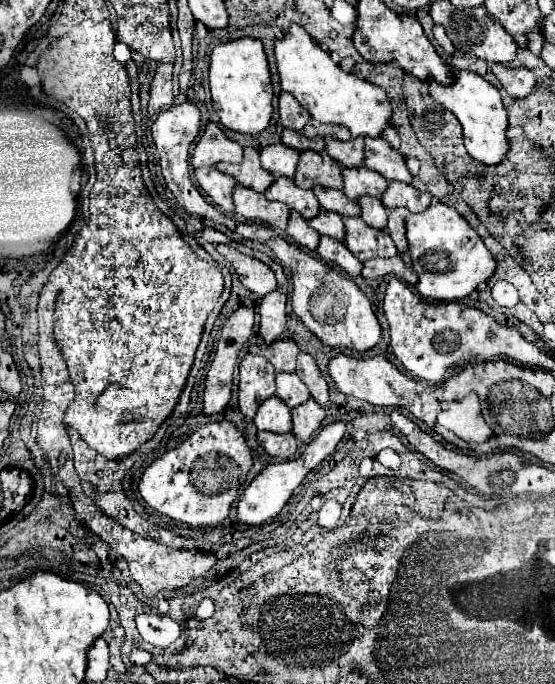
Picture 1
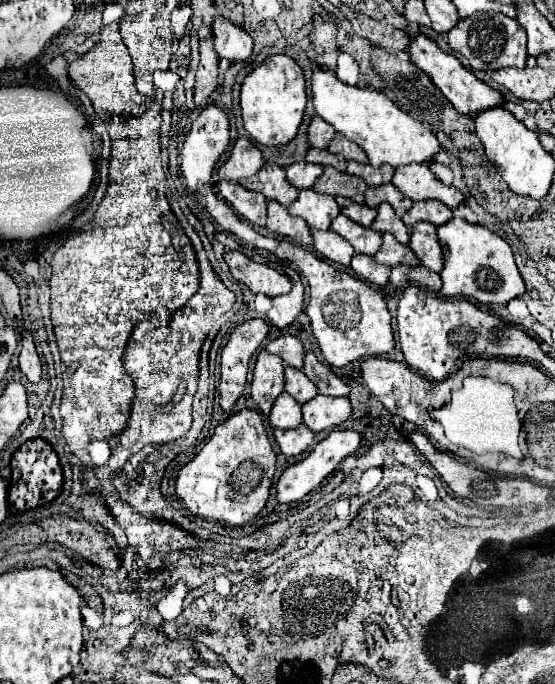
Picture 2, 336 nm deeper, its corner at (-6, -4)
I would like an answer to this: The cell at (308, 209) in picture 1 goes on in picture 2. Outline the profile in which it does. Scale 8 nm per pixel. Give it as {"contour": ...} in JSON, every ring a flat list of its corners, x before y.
{"contour":[[301,189,299,197,287,207,289,215,303,217,313,229,329,229,331,221,339,215,339,207,333,197,315,193,313,189]]}

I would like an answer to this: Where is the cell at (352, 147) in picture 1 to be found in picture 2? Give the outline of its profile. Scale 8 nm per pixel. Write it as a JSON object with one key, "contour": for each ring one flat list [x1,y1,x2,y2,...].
{"contour":[[349,161,347,163,347,171,351,175,357,175,361,179,365,179,365,183,369,187,377,187,383,183,391,183,393,179,393,167,381,165,381,167,373,167,369,163,357,163,357,161]]}

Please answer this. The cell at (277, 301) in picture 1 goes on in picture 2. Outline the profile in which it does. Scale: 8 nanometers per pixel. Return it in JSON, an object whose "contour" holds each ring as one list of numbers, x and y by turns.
{"contour":[[293,277,291,281,293,281,295,289,291,289,283,297,273,297,271,299,273,307,267,313,269,321,279,329,289,327,295,321,295,317,299,315,299,309,303,309,303,283,297,277]]}

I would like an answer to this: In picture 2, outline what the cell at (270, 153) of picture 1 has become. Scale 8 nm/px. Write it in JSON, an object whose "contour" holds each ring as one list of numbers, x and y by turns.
{"contour":[[299,161,299,163,291,163,289,167,285,167,285,173,287,173,287,181,293,187,309,189,317,181,317,177,323,173,323,167,307,163,307,161]]}

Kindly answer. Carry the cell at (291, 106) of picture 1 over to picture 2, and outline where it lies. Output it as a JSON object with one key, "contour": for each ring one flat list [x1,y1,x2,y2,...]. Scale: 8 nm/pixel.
{"contour":[[315,115,307,127,307,135,309,135,309,143,311,147,319,147,319,149,327,149,329,139,335,135,335,129,323,121,319,115]]}

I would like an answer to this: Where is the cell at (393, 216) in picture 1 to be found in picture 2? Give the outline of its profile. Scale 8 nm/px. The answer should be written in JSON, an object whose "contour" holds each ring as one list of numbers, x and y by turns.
{"contour":[[425,221,415,223,415,227,411,229,409,247,419,257,421,265,425,265,427,269,431,269,435,273,441,271,443,255,441,255,441,247,437,243,437,233,435,233,433,223,425,223]]}

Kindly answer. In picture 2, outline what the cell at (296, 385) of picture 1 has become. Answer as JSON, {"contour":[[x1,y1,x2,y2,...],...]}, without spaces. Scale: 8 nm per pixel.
{"contour":[[291,367,285,369,285,391,301,405,317,395,317,387,305,377,305,373]]}

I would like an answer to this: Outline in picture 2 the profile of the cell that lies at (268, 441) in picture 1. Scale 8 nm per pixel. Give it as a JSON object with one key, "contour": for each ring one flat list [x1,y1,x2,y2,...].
{"contour":[[305,425,297,427,297,429,289,429,289,431,283,431,283,429,277,429,275,431,275,441,279,443,283,455,287,457,297,457,301,453,305,453,311,443,313,443,313,431,309,431]]}

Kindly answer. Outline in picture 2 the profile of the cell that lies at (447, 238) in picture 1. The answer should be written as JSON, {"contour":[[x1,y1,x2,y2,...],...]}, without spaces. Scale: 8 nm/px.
{"contour":[[453,217,451,221,437,227,437,239,443,249,443,271,441,295,443,297,465,297,477,303,507,303,525,293,525,283,517,271,513,251,505,239,497,233]]}

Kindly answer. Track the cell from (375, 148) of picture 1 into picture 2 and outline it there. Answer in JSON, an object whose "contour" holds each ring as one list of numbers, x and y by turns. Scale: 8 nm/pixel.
{"contour":[[409,163,397,167,391,183,411,201,437,199,451,209,463,201,461,191,457,191,453,185,443,185,441,181,437,181,435,175,429,171,429,167,421,163]]}

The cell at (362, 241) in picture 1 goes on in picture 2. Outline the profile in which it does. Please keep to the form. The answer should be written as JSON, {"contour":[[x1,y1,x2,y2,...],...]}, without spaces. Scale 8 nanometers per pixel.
{"contour":[[383,233,383,245,381,249,373,255,373,259,381,265,393,267,393,265,419,265,417,255,407,247,401,245,391,233]]}

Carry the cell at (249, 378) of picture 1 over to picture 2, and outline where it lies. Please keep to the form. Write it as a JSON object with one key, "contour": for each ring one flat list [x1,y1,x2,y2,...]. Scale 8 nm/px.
{"contour":[[261,351,253,369,251,397,263,411,269,415,273,401,283,393,283,361,279,355]]}

